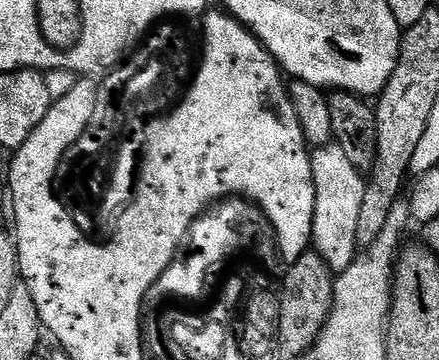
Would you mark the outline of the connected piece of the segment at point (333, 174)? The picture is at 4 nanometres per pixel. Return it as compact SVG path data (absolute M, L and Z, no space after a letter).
M334 143L316 148L312 152L311 171L315 184L315 210L311 232L313 249L332 274L338 275L344 273L357 256L355 236L357 218L361 215L365 179L360 170L355 169L349 159L345 159L345 151L341 151Z

